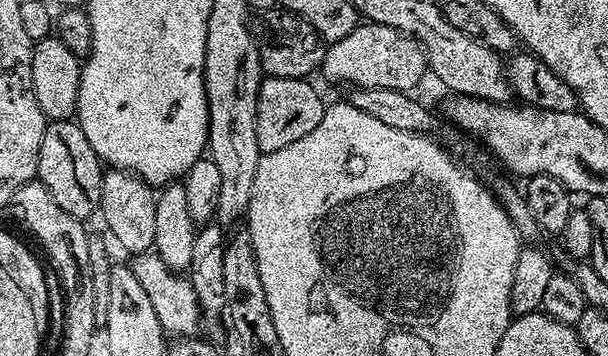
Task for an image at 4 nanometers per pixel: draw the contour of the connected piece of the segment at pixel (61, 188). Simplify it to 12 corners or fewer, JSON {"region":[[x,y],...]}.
{"region":[[75,120],[48,121],[36,177],[83,219],[105,170]]}

